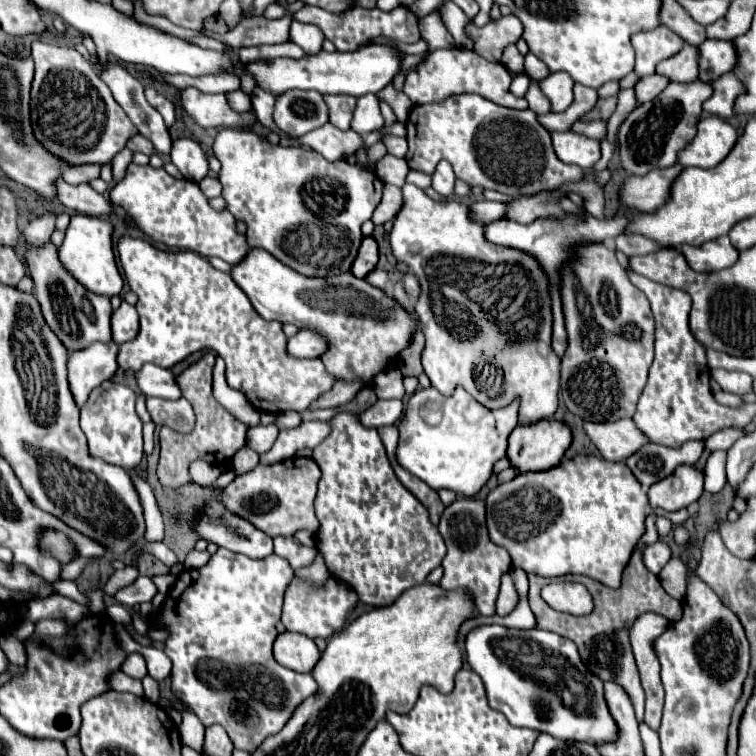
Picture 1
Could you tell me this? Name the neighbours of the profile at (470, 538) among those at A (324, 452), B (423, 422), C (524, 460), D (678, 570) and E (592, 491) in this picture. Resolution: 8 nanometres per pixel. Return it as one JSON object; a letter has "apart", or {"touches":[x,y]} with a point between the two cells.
{"A":{"touches":[444,543]},"B":{"touches":[466,496]},"C":"apart","D":"apart","E":{"touches":[490,537]}}

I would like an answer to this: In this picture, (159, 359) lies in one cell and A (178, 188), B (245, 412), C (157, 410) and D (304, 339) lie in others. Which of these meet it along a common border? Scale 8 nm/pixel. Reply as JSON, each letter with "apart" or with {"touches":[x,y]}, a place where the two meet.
{"A":{"touches":[192,252]},"B":{"touches":[235,388]},"C":"apart","D":{"touches":[297,356]}}

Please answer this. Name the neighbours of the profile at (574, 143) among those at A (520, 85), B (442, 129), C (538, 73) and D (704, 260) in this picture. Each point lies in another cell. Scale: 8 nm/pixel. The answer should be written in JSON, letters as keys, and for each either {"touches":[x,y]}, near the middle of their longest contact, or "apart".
{"A":"apart","B":{"touches":[560,159]},"C":"apart","D":"apart"}

